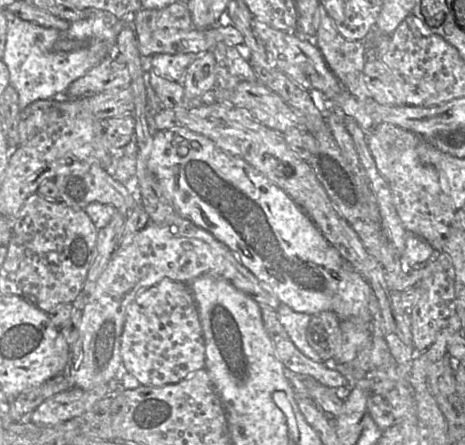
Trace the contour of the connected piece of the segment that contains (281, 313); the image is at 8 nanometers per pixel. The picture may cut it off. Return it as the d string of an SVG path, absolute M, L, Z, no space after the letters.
M280 304L275 311L279 322L282 324L295 346L306 357L317 362L322 361L306 339L306 331L311 320L311 315L296 312L285 304Z

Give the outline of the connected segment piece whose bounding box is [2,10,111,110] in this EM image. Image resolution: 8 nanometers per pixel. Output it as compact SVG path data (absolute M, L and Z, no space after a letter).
M4 10L7 20L7 39L2 60L9 71L10 85L18 94L20 109L37 100L66 98L69 86L102 62L111 52L109 43L88 43L88 46L73 52L57 52L54 44L64 33L53 28L44 28L20 19Z

